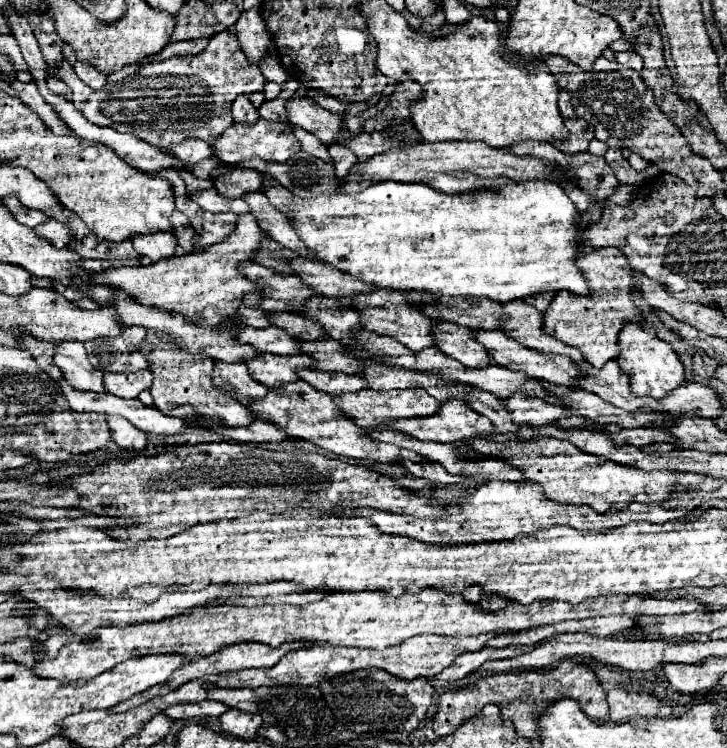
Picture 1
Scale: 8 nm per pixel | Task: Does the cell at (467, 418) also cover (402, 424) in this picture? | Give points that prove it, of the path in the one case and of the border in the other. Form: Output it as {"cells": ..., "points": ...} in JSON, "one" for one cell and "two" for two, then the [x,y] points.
{"cells":"one","points":[[435,423]]}

